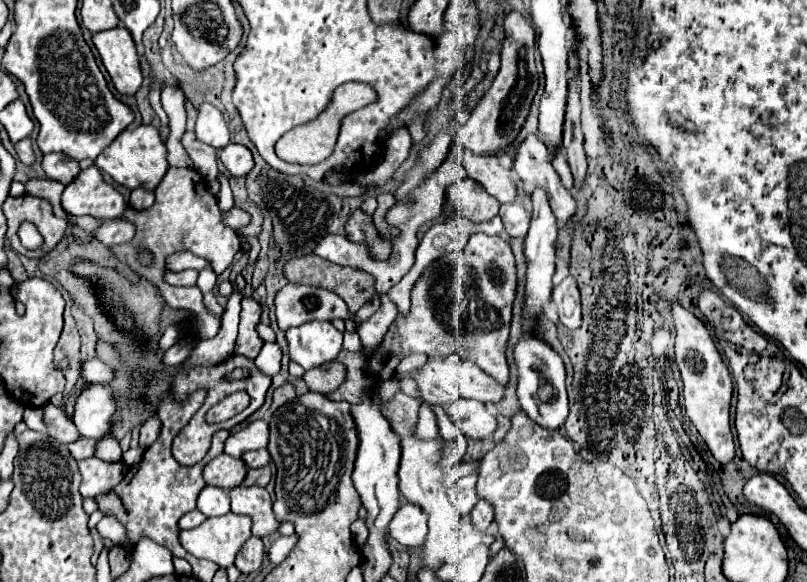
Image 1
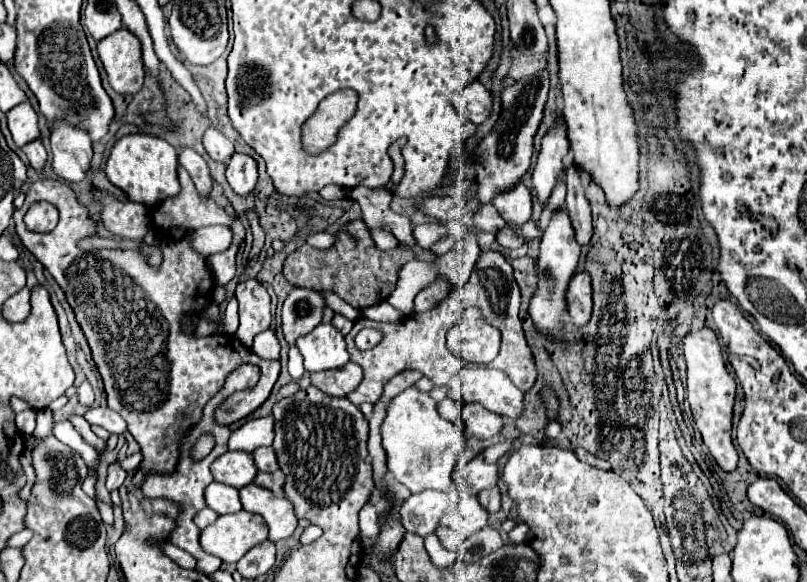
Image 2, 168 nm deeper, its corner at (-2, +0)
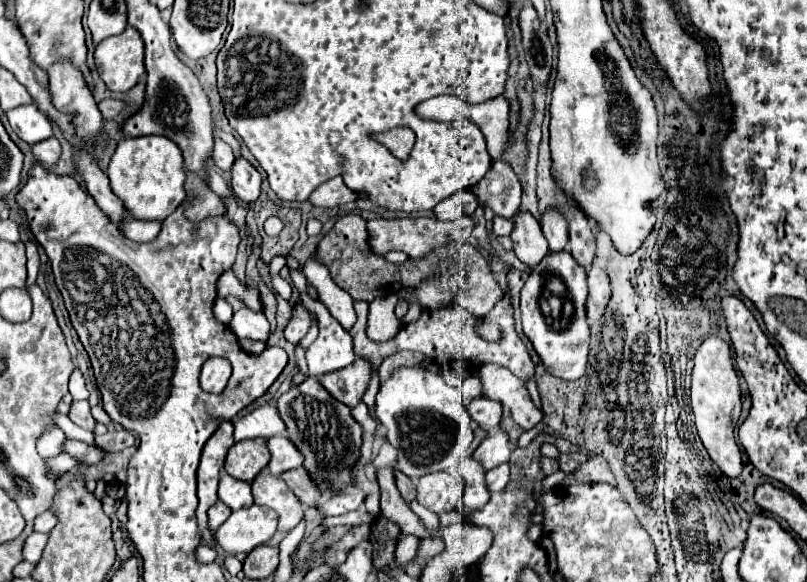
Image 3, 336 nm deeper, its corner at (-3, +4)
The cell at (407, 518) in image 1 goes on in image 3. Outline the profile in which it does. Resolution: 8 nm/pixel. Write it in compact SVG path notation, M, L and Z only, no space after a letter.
M431 473L417 481L417 503L435 515L455 511L461 505L463 485L447 473Z

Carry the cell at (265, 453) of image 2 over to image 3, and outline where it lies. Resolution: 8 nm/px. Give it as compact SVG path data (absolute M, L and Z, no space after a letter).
M271 437L267 441L269 453L271 453L271 461L269 461L269 471L273 475L281 475L283 471L295 469L303 463L301 453L295 449L295 445L287 439L279 439L279 437Z

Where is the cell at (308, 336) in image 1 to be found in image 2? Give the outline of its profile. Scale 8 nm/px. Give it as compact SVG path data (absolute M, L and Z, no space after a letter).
M320 323L314 331L298 339L296 345L304 355L304 367L310 373L340 369L350 361L344 337L332 323Z

